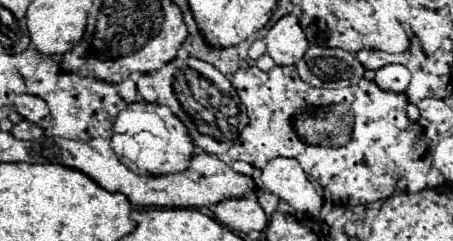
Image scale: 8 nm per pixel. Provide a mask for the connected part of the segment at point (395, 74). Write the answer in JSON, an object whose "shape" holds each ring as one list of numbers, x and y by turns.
{"shape":[[384,65,382,69,376,71,374,81,384,91,404,93,408,89,408,85,410,85,410,71,404,65]]}

